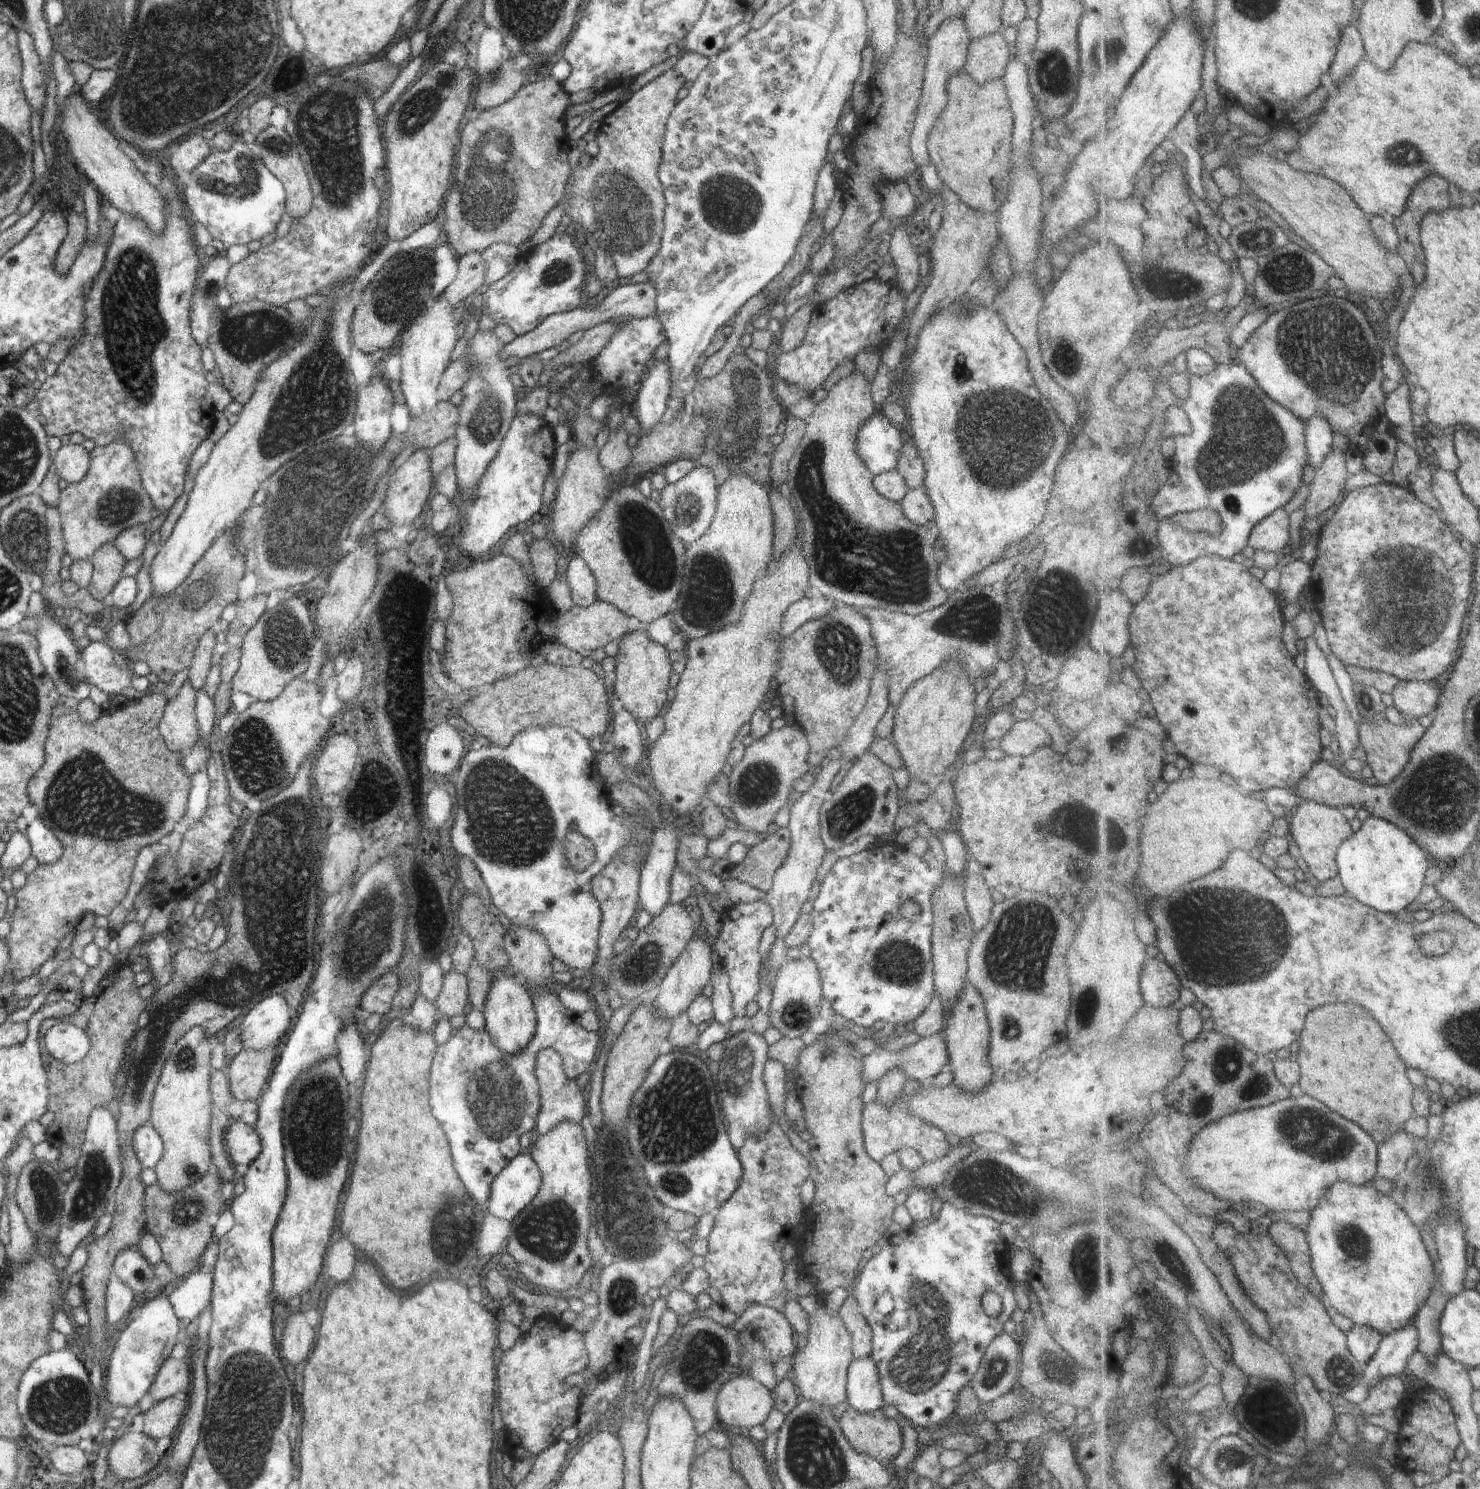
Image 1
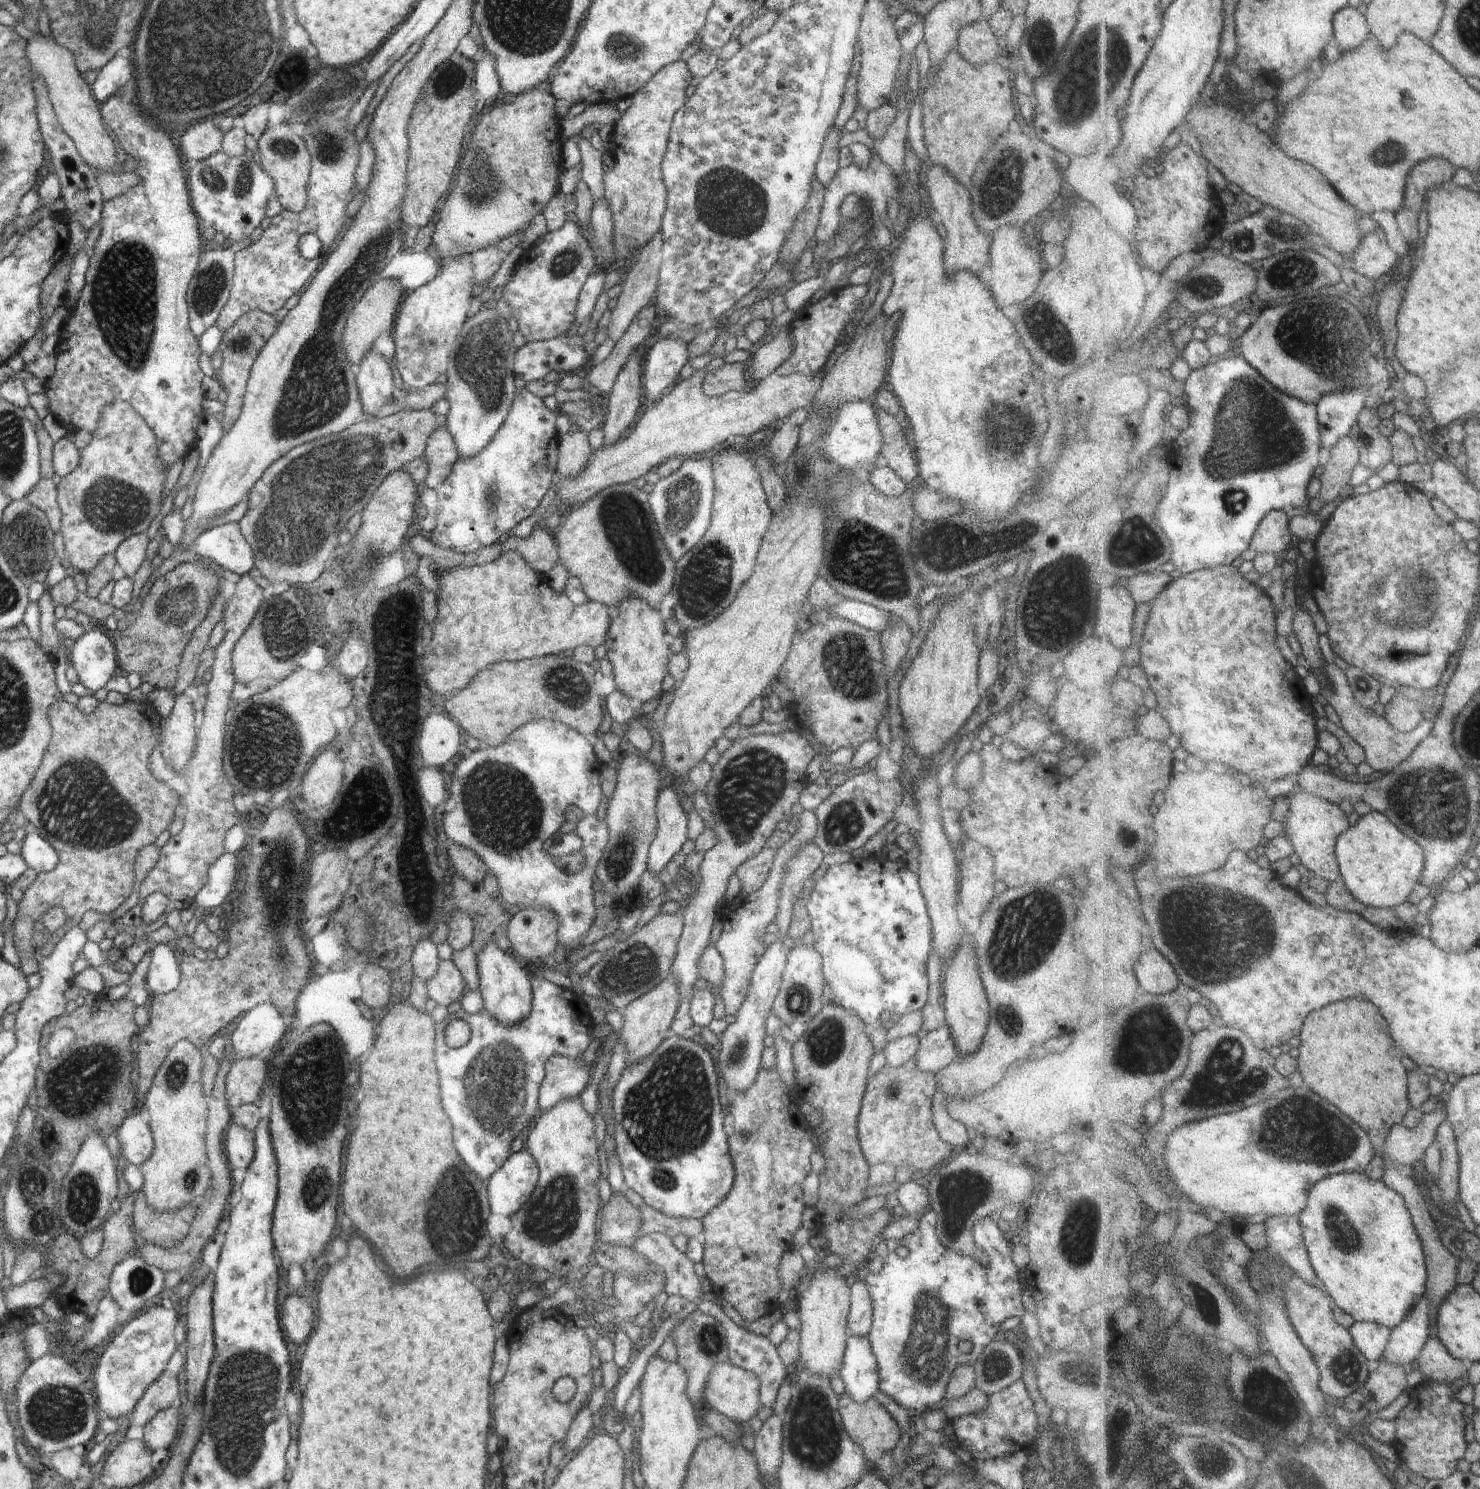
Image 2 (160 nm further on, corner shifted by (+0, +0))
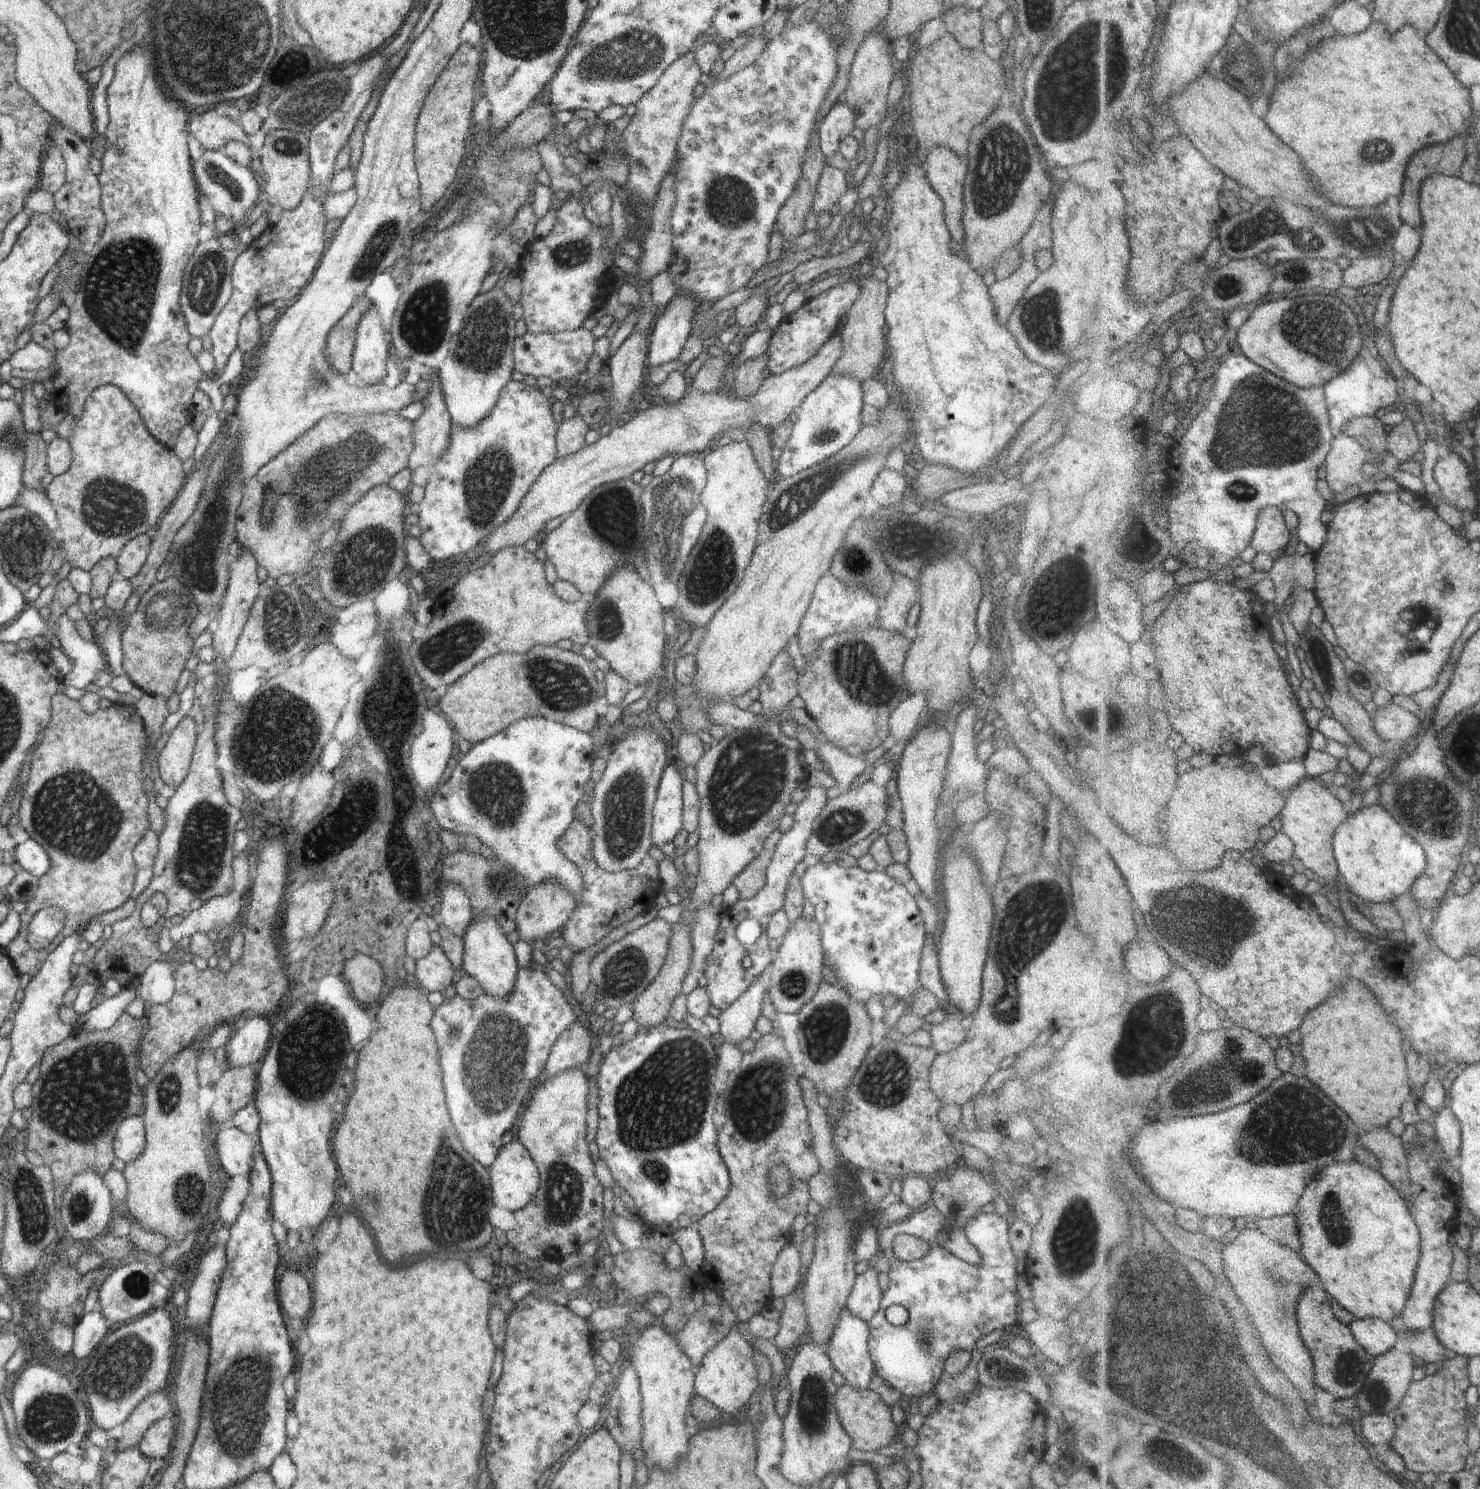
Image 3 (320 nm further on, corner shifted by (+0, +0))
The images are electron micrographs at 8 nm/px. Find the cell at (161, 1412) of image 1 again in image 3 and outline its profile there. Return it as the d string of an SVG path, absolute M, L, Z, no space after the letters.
M166 1416L151 1424L137 1446L140 1452L150 1461L166 1458L173 1441L175 1425L176 1419L173 1416Z

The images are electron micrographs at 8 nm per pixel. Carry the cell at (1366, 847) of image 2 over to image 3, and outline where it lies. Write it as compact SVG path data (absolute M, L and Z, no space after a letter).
M1380 802L1361 808L1340 826L1335 834L1335 855L1351 892L1373 903L1392 903L1394 898L1412 892L1429 865L1424 845L1414 840Z

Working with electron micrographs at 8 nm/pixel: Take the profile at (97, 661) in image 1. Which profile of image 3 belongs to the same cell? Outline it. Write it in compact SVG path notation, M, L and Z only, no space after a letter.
M68 615L59 616L55 624L57 625L55 635L61 650L72 664L72 671L62 678L62 682L67 687L74 686L74 688L85 690L96 672L108 671L107 658L95 640L86 642L78 635Z

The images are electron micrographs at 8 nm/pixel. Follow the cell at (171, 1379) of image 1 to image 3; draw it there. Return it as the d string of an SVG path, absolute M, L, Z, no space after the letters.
M166 1390L146 1397L122 1423L119 1450L124 1451L130 1447L138 1446L151 1424L166 1416L172 1416L171 1409Z

